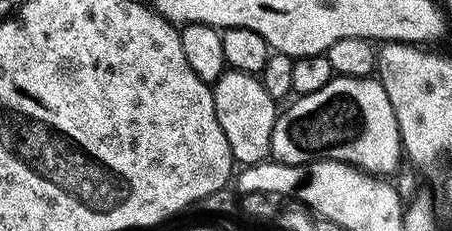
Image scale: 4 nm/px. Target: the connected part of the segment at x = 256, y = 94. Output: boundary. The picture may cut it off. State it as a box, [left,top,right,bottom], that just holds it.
[213,68,280,166]

